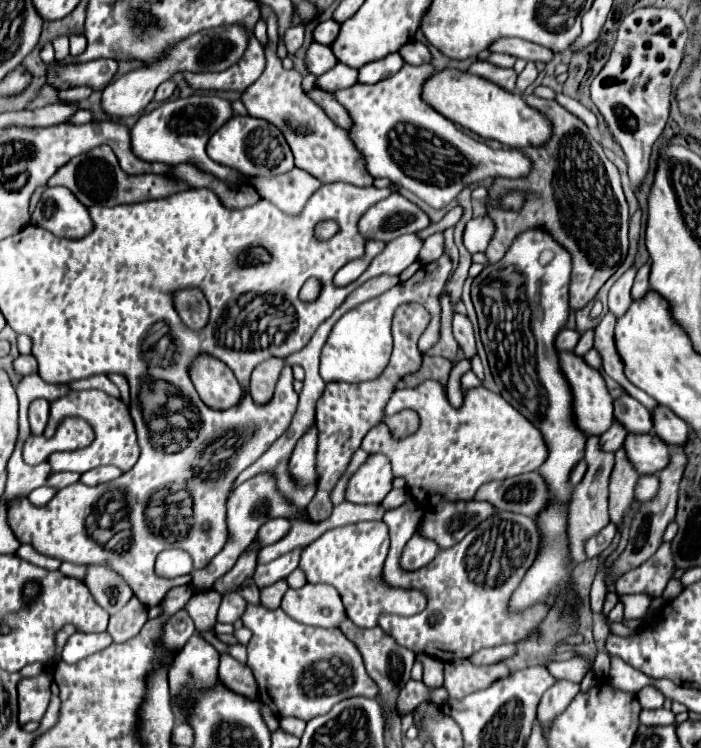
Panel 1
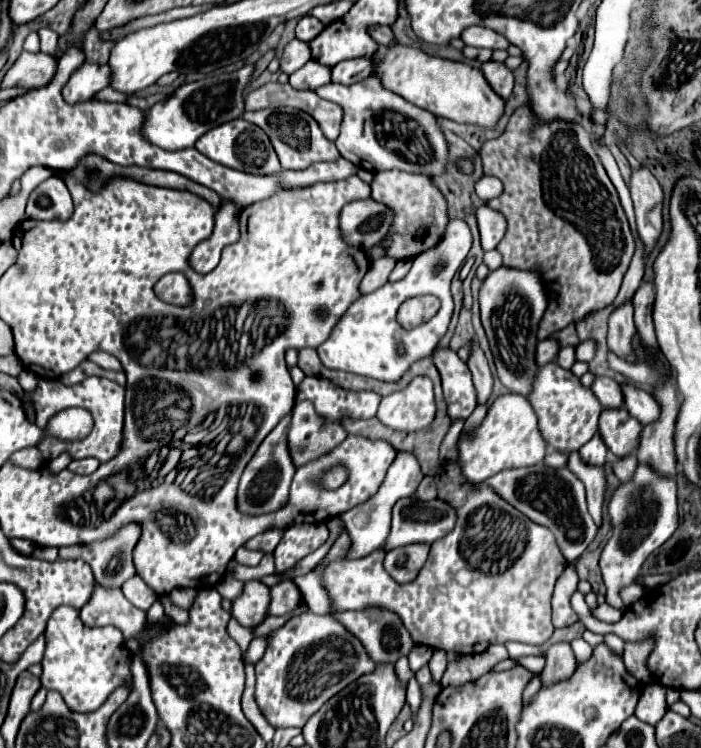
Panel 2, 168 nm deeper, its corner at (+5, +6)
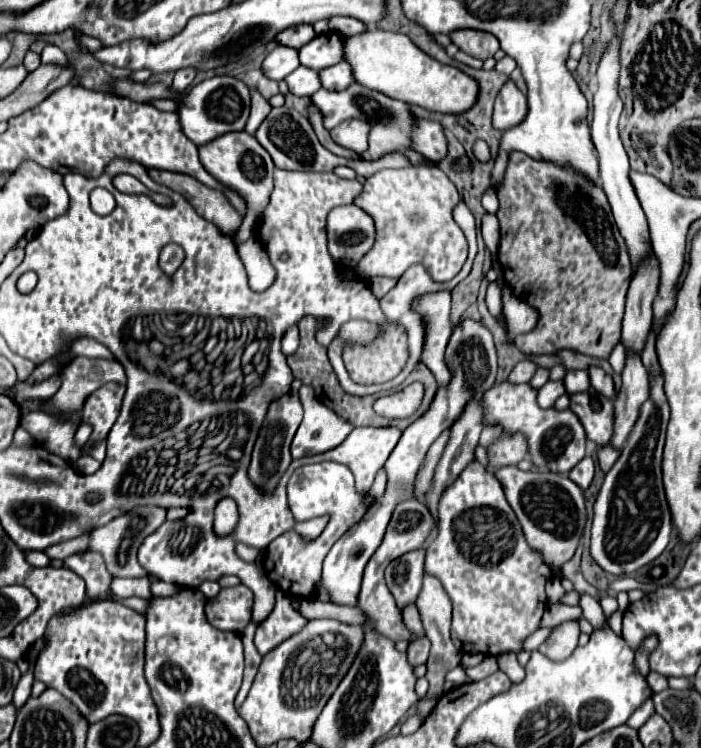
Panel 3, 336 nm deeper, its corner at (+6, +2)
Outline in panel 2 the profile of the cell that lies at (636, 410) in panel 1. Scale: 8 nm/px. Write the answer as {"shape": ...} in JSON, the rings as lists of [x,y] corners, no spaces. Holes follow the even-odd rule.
{"shape":[[[597,378],[591,386],[593,394],[599,398],[601,406],[607,410],[619,410],[625,406],[625,396],[621,390],[621,384],[611,378]]]}

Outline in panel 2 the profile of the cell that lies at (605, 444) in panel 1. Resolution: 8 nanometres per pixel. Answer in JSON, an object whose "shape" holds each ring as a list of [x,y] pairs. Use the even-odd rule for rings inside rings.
{"shape":[[[595,434],[585,446],[581,446],[579,454],[587,464],[603,464],[607,456],[607,446],[603,444],[601,434]]]}

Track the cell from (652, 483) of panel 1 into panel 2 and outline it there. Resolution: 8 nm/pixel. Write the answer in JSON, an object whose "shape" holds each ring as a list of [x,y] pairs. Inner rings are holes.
{"shape":[[[631,454],[631,456],[627,456],[627,458],[623,458],[623,460],[617,460],[615,464],[613,464],[613,472],[615,472],[615,476],[623,482],[627,482],[633,474],[635,474],[635,466],[637,466],[639,462],[637,462],[637,456],[635,454]]]}

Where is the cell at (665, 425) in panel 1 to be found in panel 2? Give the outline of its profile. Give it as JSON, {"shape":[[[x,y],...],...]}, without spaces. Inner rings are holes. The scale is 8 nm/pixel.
{"shape":[[[627,384],[627,386],[623,386],[623,394],[625,394],[625,406],[627,406],[629,414],[633,418],[637,418],[643,426],[659,420],[661,406],[659,406],[659,402],[653,398],[653,394],[649,390]]]}

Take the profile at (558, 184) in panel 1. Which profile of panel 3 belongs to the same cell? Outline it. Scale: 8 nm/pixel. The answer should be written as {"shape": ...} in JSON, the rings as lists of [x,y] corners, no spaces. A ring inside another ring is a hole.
{"shape":[[[512,152],[510,154],[510,162],[508,162],[504,182],[496,188],[496,192],[498,192],[498,200],[500,200],[500,210],[496,214],[498,220],[500,220],[498,262],[500,262],[500,268],[504,272],[504,280],[520,300],[530,304],[538,312],[536,326],[528,334],[518,334],[514,338],[514,344],[518,346],[518,350],[524,356],[540,356],[540,354],[554,354],[554,352],[560,352],[560,350],[574,350],[574,352],[580,352],[580,354],[586,354],[586,356],[592,356],[592,358],[608,360],[610,352],[614,350],[614,346],[620,340],[620,326],[622,326],[622,316],[624,316],[626,290],[628,290],[628,284],[630,284],[630,260],[626,258],[626,244],[622,242],[622,236],[618,236],[618,230],[614,226],[614,216],[610,214],[610,204],[606,202],[606,194],[602,192],[600,186],[590,184],[586,178],[582,178],[574,170],[554,166],[550,162],[532,160],[530,156],[522,154],[522,152]]]}

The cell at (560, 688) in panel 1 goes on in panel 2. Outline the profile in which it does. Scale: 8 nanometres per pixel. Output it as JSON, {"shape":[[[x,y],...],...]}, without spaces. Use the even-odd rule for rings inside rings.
{"shape":[[[557,642],[547,650],[547,666],[545,670],[539,674],[541,684],[543,686],[553,686],[561,680],[567,680],[573,676],[577,662],[573,656],[573,650],[567,642]]]}

